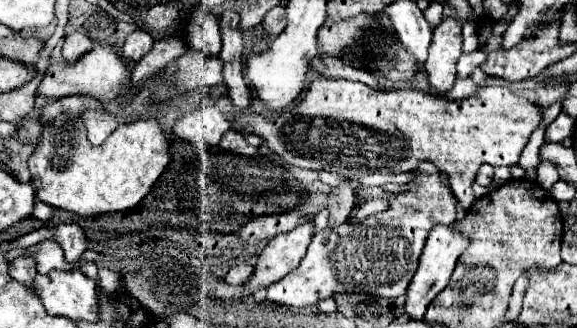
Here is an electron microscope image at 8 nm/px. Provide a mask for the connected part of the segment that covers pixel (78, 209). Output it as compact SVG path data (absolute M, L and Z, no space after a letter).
M72 95L64 97L58 101L52 101L46 105L42 113L42 123L44 123L44 133L42 133L42 143L34 149L34 153L28 159L28 169L30 169L30 183L36 191L36 197L44 201L46 205L52 205L56 209L64 209L70 213L76 213L80 217L98 217L104 213L116 213L116 211L126 211L136 207L152 189L156 179L162 175L170 161L170 151L168 151L168 139L162 133L162 127L154 117L150 119L140 119L136 123L128 125L118 125L118 129L104 141L100 147L92 147L86 139L84 125L80 123L80 113L86 109L104 109L94 97L88 95Z

